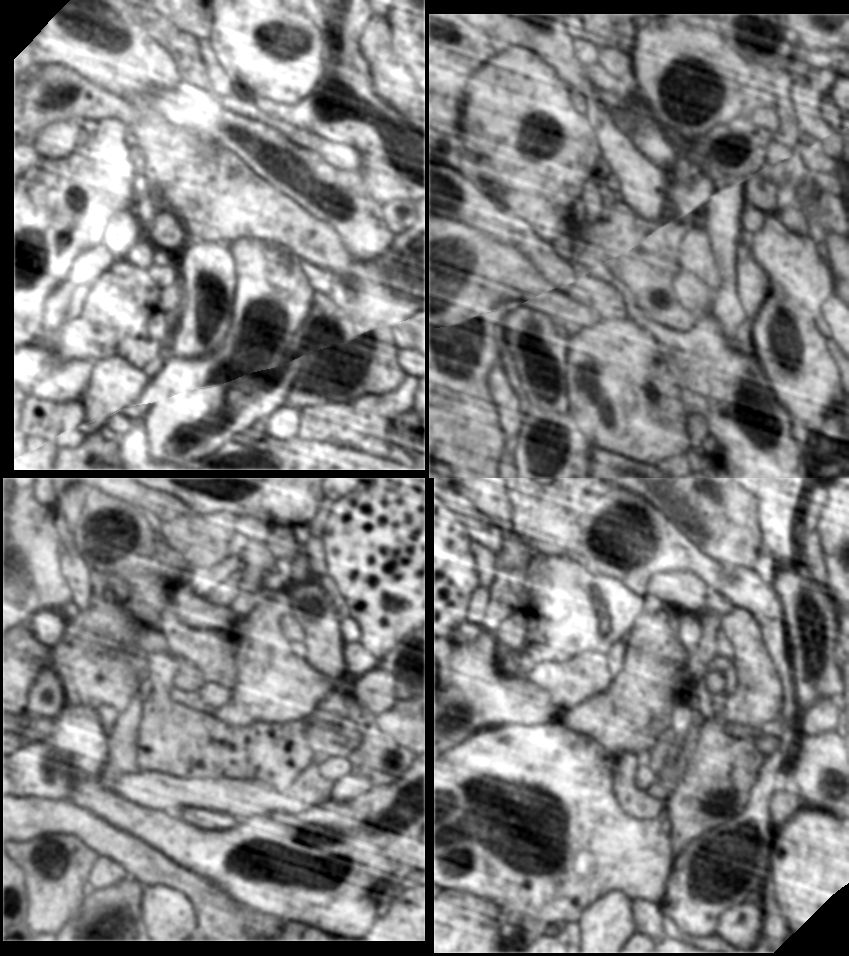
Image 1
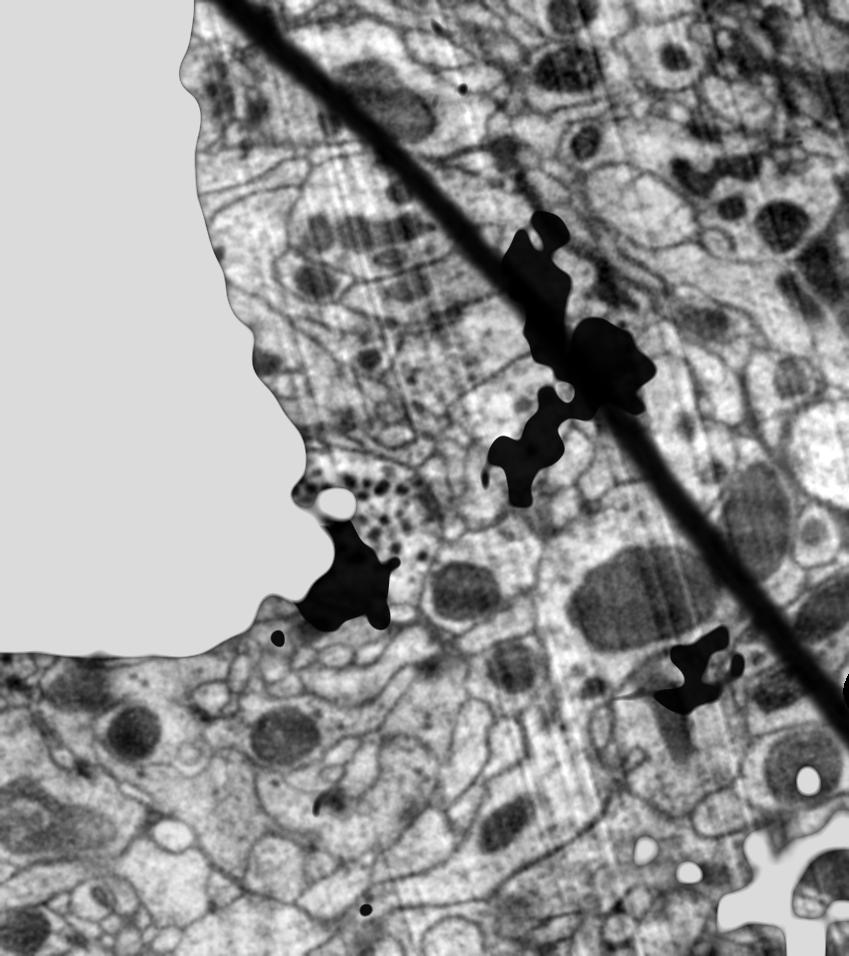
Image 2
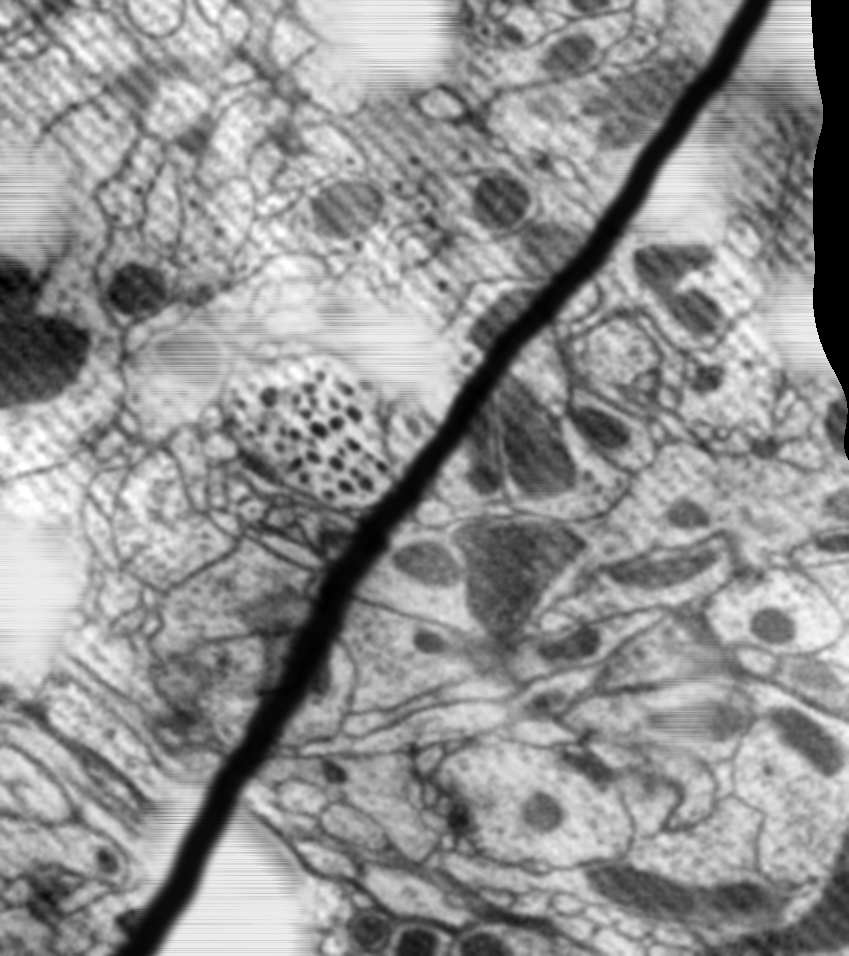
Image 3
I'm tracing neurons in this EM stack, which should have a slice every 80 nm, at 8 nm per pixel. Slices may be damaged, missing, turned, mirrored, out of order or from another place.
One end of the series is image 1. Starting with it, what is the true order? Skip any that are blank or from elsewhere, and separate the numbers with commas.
1, 2, 3

